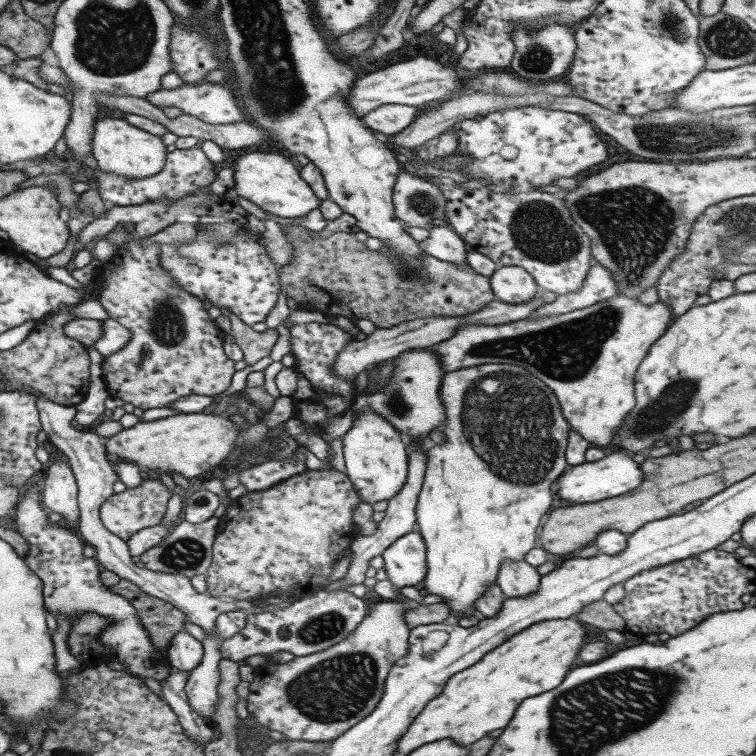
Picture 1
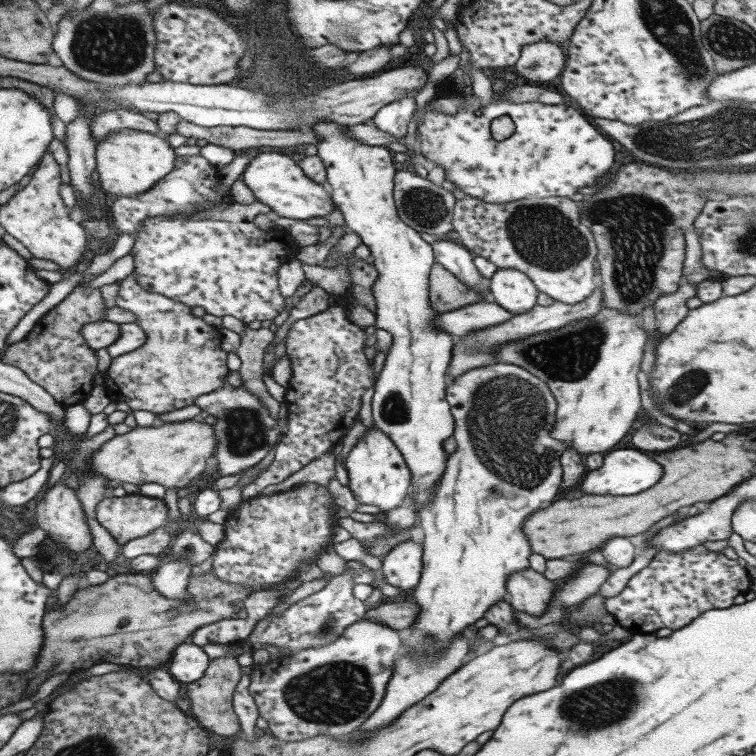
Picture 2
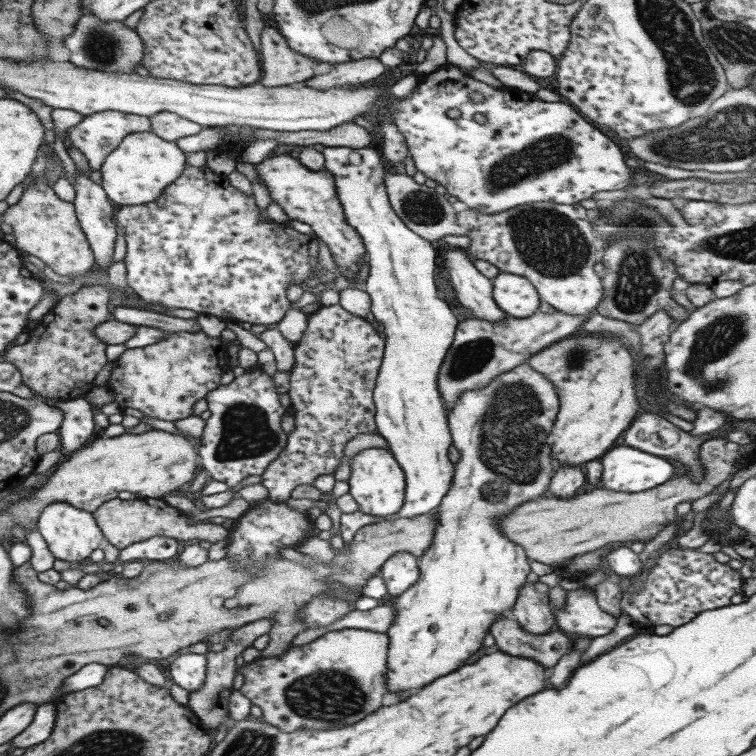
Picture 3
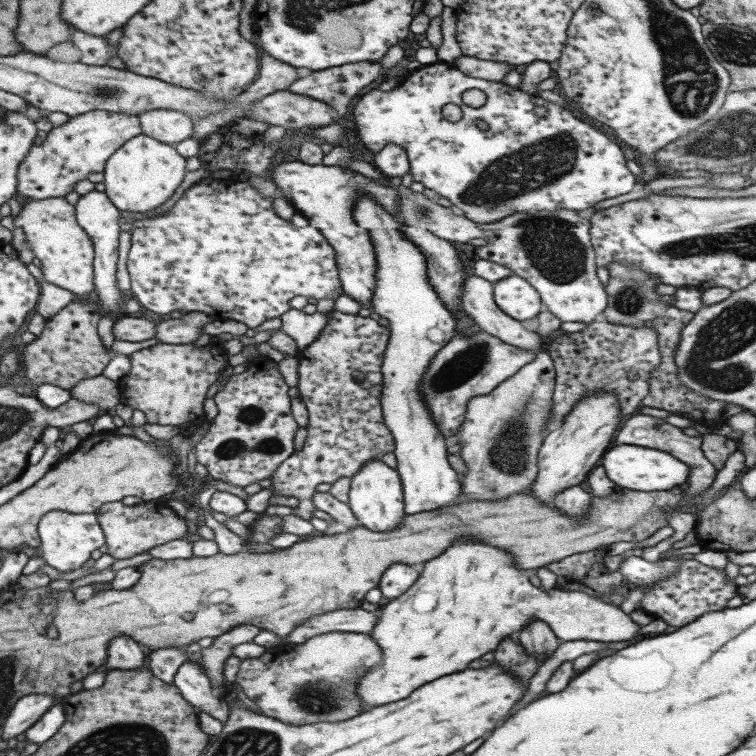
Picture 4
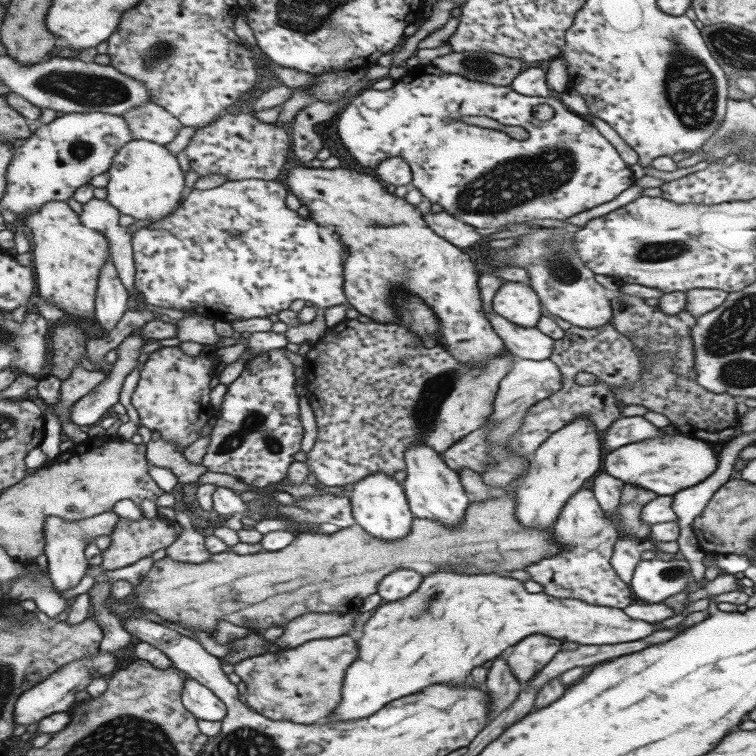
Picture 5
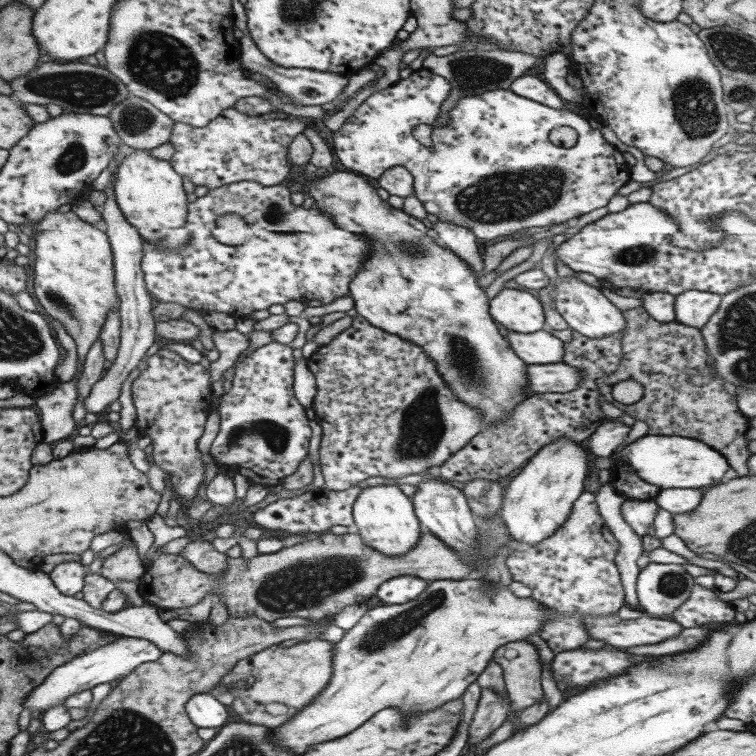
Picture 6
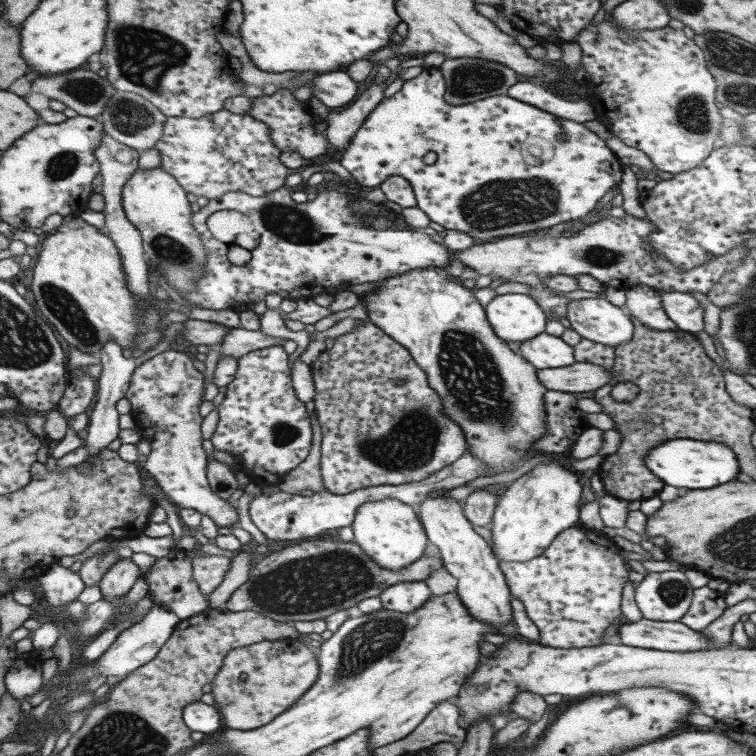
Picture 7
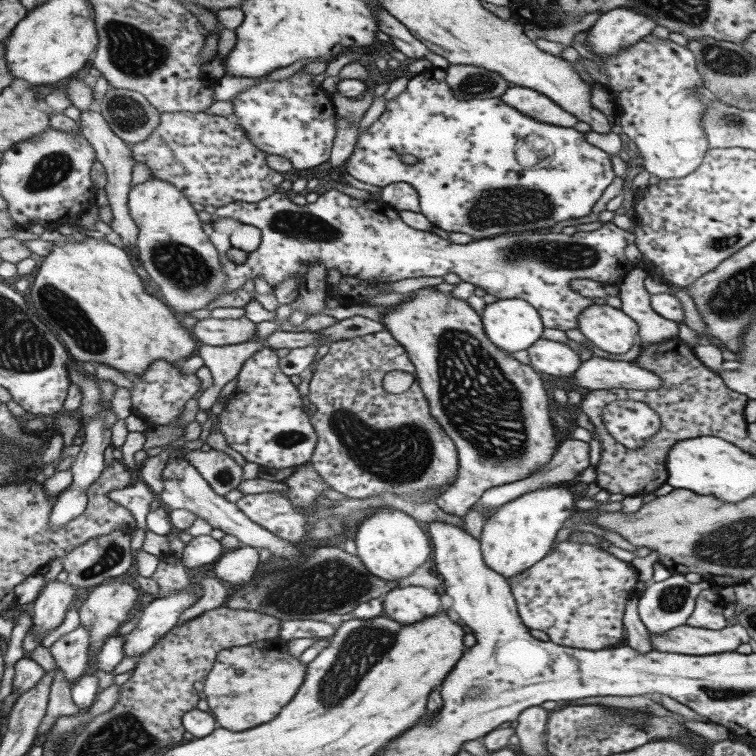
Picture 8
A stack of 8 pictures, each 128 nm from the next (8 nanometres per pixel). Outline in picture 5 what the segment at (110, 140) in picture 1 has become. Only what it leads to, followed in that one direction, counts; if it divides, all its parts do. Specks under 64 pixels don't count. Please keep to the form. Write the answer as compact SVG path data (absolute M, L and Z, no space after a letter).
M131 139L115 152L106 172L109 178L105 186L105 200L119 214L152 223L171 216L171 212L175 212L180 205L181 192L185 186L184 175L175 155L164 145Z

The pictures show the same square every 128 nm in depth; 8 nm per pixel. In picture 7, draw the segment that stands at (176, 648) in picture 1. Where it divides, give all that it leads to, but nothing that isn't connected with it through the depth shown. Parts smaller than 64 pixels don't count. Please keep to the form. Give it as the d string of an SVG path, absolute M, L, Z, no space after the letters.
M197 701L187 704L182 709L182 720L185 726L193 732L202 732L211 736L223 728L223 724L217 710L213 705Z

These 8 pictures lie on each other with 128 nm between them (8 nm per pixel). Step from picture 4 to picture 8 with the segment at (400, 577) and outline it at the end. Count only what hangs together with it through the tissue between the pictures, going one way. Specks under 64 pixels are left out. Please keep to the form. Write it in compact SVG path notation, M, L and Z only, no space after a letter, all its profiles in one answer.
M396 586L384 594L382 607L383 615L402 625L443 611L439 595L420 586Z

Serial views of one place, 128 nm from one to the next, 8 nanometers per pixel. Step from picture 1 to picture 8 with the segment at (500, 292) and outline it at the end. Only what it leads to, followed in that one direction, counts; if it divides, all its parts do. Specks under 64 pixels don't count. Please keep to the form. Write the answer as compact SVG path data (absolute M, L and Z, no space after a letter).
M516 298L496 299L486 304L480 314L480 321L487 340L507 354L529 349L531 344L539 340L544 328L537 310L525 300Z

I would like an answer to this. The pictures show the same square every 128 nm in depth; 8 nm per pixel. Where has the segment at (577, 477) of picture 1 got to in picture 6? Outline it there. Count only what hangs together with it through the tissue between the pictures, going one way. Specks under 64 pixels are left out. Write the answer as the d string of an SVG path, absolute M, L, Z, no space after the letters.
M642 435L618 452L611 453L610 460L630 464L639 479L654 484L660 490L717 485L730 467L721 453L703 441L691 437L665 435Z

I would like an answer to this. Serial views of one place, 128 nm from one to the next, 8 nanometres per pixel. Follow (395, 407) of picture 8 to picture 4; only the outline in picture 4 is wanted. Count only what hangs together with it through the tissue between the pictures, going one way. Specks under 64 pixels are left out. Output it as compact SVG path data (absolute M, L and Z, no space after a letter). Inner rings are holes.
M331 310L326 315L325 326L319 331L316 340L313 340L303 350L297 352L297 384L299 397L307 410L308 427L303 445L293 451L271 474L271 490L273 495L293 496L297 498L294 515L309 521L311 512L315 510L312 496L315 487L321 484L333 484L341 476L353 476L359 467L368 460L379 459L385 452L394 449L391 433L383 424L379 397L382 389L380 364L382 354L389 342L388 327L381 327L370 317L361 317L358 314L343 314ZM481 330L474 333L469 338L454 334L445 347L439 349L430 360L419 381L418 391L444 440L451 438L463 422L466 402L471 397L489 394L499 383L531 362L536 355L534 352L509 346Z

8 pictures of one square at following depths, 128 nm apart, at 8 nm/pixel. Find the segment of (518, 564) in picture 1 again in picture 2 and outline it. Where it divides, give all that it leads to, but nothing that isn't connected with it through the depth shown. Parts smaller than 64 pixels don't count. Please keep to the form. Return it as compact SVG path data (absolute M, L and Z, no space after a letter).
M529 567L509 573L505 583L507 601L515 611L542 615L555 583Z

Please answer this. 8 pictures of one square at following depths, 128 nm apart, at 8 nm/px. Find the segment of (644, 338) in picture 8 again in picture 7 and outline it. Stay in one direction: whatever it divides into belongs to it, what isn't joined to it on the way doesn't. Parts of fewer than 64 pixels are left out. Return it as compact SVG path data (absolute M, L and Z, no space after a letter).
M634 284L624 290L625 303L621 307L626 314L634 316L644 327L667 332L677 329L675 323L667 318L661 306L662 291L656 291L649 286Z

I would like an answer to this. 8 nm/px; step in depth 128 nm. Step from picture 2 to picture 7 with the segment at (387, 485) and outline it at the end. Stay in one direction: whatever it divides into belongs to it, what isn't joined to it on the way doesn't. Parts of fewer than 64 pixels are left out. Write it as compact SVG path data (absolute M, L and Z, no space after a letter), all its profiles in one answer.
M387 497L378 501L367 501L360 504L354 514L354 520L350 524L354 537L352 541L361 547L361 550L374 563L387 570L397 570L411 564L423 554L423 548L427 544L427 537L423 532L415 507L405 504L403 501Z

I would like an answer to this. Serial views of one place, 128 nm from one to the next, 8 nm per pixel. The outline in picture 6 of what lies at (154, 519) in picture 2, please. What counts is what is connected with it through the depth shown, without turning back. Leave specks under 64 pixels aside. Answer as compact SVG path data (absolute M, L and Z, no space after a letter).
M126 533L121 547L104 558L98 573L113 584L118 580L137 582L137 579L143 574L143 569L140 568L137 548L130 535Z

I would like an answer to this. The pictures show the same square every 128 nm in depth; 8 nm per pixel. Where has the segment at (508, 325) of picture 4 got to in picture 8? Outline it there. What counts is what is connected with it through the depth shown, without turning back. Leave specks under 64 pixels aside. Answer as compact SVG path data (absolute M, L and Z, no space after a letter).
M539 338L531 344L527 355L532 369L539 370L543 375L567 377L581 364L577 354L569 346L545 338Z

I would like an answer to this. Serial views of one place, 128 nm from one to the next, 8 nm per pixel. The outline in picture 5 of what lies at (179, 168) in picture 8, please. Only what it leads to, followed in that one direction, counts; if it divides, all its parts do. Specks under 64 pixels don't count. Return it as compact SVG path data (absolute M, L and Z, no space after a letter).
M228 112L213 119L209 124L197 128L183 152L189 160L189 168L195 174L224 174L227 181L259 179L273 181L281 168L287 152L290 152L289 127L263 123L249 112Z

